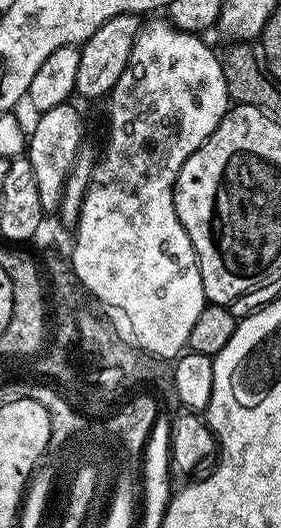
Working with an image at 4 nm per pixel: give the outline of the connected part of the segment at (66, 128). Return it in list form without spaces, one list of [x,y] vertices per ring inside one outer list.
[[[73,102],[54,106],[52,110],[40,113],[33,124],[33,132],[27,136],[27,155],[31,170],[35,170],[35,182],[39,186],[39,202],[46,214],[53,214],[61,207],[65,183],[73,169],[73,163],[83,151],[81,139],[85,136],[85,120]]]

